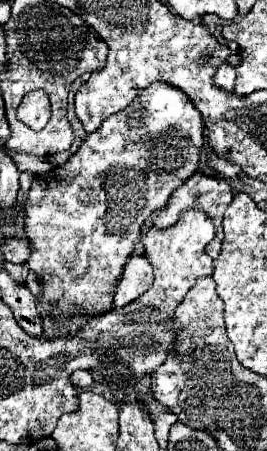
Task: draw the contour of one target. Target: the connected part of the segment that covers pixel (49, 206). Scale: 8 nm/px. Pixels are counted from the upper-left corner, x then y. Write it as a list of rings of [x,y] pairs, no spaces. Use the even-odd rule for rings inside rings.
[[[157,81],[157,83],[151,83],[145,91],[141,91],[141,95],[129,105],[125,107],[123,111],[119,113],[113,113],[109,115],[101,127],[97,131],[93,131],[85,143],[79,147],[79,151],[61,167],[55,167],[51,169],[49,173],[45,175],[39,175],[35,177],[31,189],[29,189],[29,205],[27,205],[27,223],[24,223],[25,233],[27,237],[31,239],[33,243],[33,253],[27,261],[27,267],[33,269],[37,275],[41,275],[41,281],[43,281],[43,295],[41,295],[41,305],[43,305],[43,311],[51,313],[51,323],[53,325],[61,325],[61,323],[67,323],[71,319],[75,319],[75,311],[79,315],[87,315],[87,317],[99,317],[103,313],[107,313],[111,307],[113,307],[113,295],[115,295],[115,289],[117,289],[117,283],[119,283],[119,277],[121,277],[121,271],[123,271],[123,265],[127,261],[127,257],[133,253],[135,249],[135,243],[141,239],[141,227],[145,223],[145,219],[163,209],[165,203],[169,201],[169,195],[181,187],[197,169],[199,165],[199,155],[201,155],[201,147],[203,147],[203,121],[201,121],[201,113],[199,109],[193,105],[193,101],[175,85],[167,85],[163,81]]]

